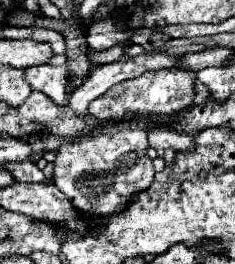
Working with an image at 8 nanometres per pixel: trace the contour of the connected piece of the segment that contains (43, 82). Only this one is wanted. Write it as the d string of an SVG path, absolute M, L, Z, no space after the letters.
M36 65L26 69L26 81L32 89L42 91L48 95L56 105L68 105L66 99L66 81L68 81L68 69L66 65L54 67L54 65Z

